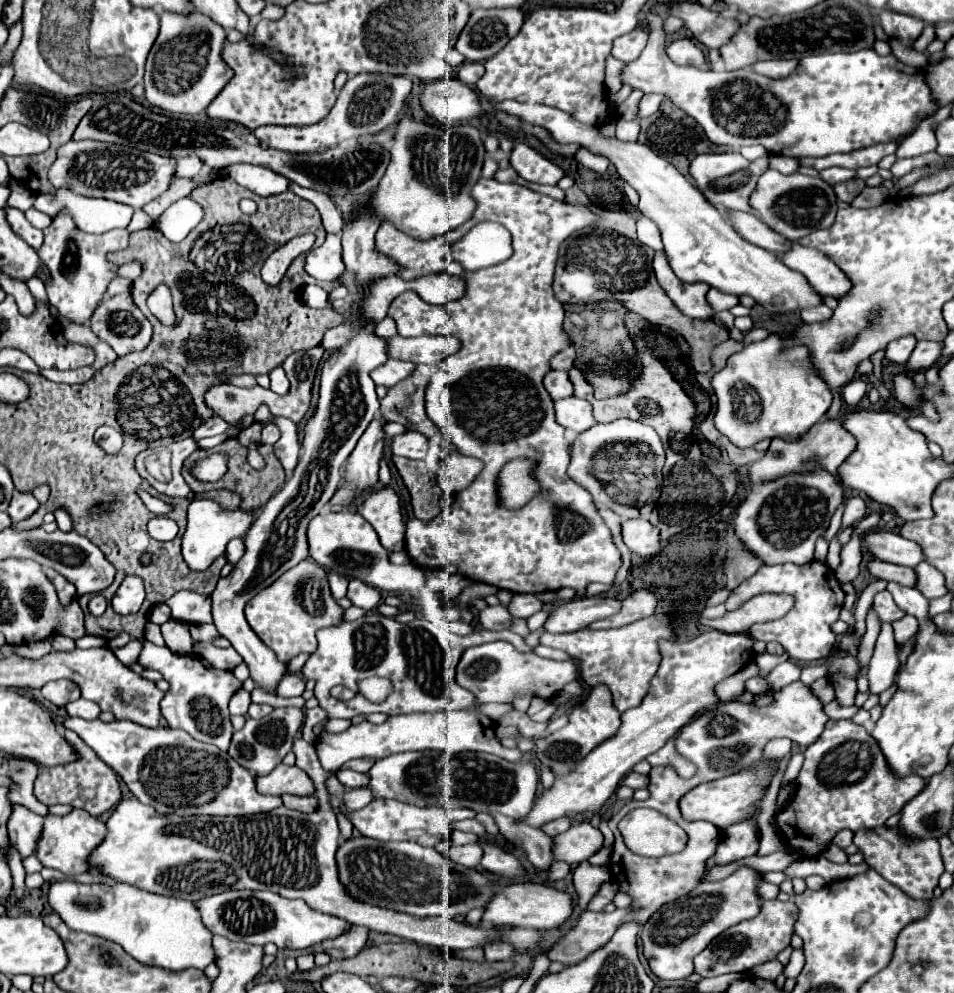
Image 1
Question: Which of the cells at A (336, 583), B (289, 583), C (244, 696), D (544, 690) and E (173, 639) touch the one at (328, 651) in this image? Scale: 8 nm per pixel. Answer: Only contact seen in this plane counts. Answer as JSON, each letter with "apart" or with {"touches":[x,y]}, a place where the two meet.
{"A":"apart","B":{"touches":[319,630]},"C":"apart","D":{"touches":[476,645]},"E":"apart"}

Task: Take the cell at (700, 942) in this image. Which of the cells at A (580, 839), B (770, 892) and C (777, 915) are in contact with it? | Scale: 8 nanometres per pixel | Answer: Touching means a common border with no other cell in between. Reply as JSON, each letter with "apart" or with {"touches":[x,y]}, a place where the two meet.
{"A":"apart","B":{"touches":[758,892]},"C":{"touches":[724,931]}}

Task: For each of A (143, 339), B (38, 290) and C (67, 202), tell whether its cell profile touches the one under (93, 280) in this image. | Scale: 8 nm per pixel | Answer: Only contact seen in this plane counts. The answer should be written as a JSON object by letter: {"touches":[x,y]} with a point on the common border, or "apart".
{"A":{"touches":[98,304]},"B":{"touches":[46,292]},"C":{"touches":[82,229]}}

